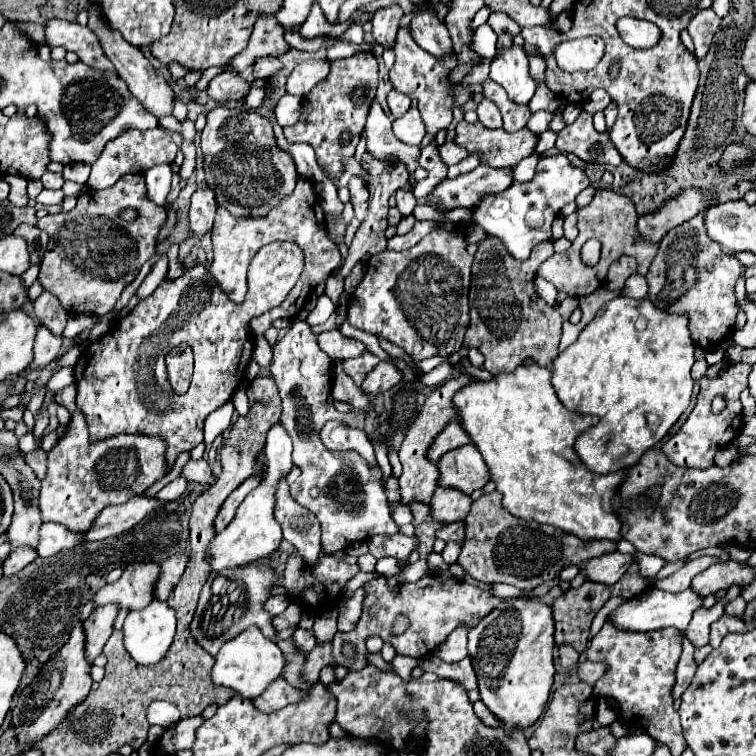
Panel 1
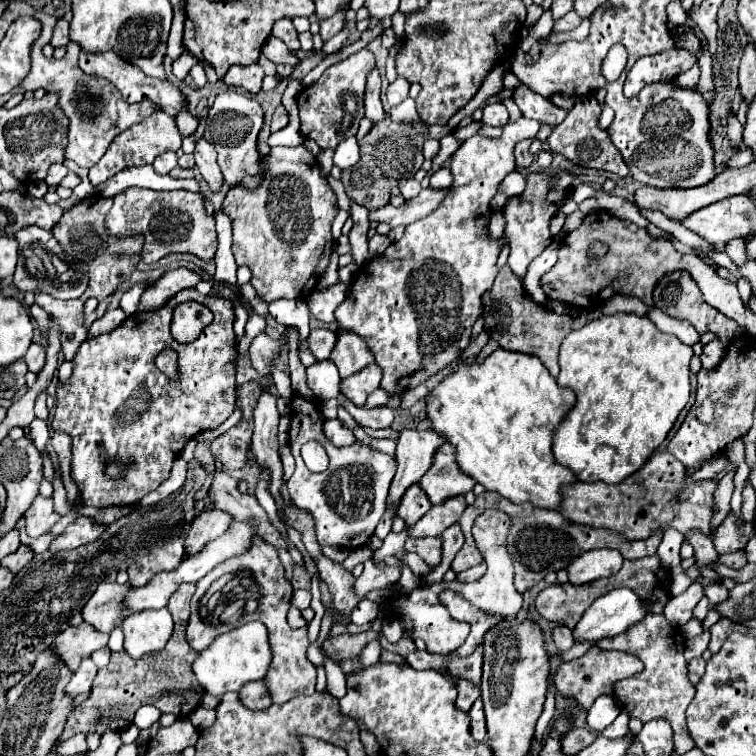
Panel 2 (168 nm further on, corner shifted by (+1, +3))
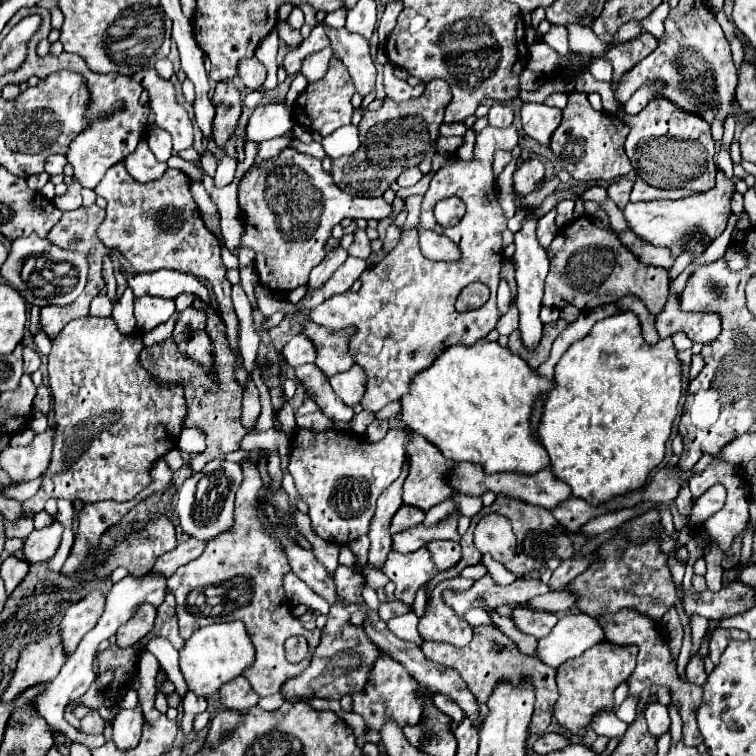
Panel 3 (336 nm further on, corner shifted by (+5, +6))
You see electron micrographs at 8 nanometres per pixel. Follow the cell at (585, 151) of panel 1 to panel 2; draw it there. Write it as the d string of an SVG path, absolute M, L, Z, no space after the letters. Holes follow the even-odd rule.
M593 94L579 96L577 104L567 114L567 118L559 126L555 126L551 136L547 138L549 148L551 148L551 152L563 154L567 160L571 160L577 166L595 168L595 170L607 170L607 172L617 174L619 178L625 178L629 174L629 168L623 162L623 158L621 158L619 150L615 148L615 144L611 142L609 132L599 128L599 116L601 116L601 106L595 100L595 96Z

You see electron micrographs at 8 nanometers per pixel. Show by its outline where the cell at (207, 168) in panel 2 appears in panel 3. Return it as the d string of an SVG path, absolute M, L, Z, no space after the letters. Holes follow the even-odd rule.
M155 69L137 71L131 77L139 79L143 89L149 93L149 109L153 113L153 121L171 133L173 149L177 151L177 147L193 147L193 123L183 105L177 103L173 83L159 77Z

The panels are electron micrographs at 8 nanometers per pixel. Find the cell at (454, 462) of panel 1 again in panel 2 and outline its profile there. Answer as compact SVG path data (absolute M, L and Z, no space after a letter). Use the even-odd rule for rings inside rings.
M445 442L435 452L433 464L419 480L419 486L427 494L429 502L433 506L437 506L449 498L463 496L469 490L473 490L475 480L471 476L467 476L465 472L461 472L461 468L455 462L453 446L449 442Z

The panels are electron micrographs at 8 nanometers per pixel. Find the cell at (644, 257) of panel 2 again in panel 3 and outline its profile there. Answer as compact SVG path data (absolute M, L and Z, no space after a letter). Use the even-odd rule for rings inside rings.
M581 215L563 227L547 247L547 255L551 261L543 295L543 305L547 307L563 309L565 305L575 305L581 311L593 311L599 305L613 303L623 295L637 295L653 315L657 315L665 305L669 289L667 269L641 263L613 231L597 227L591 215Z

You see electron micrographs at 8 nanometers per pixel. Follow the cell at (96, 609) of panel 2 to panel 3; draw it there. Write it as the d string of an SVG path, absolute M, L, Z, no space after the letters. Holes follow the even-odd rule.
M91 591L87 597L71 605L61 621L61 637L67 653L73 653L77 643L83 639L91 627L99 621L105 607L105 595L101 591Z

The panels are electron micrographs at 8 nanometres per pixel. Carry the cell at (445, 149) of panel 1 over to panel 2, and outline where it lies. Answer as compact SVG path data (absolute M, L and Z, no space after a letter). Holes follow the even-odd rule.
M519 118L517 122L509 122L499 138L487 138L479 134L467 138L451 158L449 170L453 174L453 182L439 208L409 224L399 242L393 242L383 254L357 268L349 298L337 306L335 318L345 330L359 334L367 342L375 362L385 372L381 388L389 396L397 396L403 390L423 384L433 374L447 368L471 344L473 324L483 314L483 294L493 288L497 276L497 258L501 248L507 246L505 236L497 240L491 238L489 220L493 210L489 204L497 192L499 182L515 170L515 144L525 138L535 138L539 126L541 124L535 120Z

